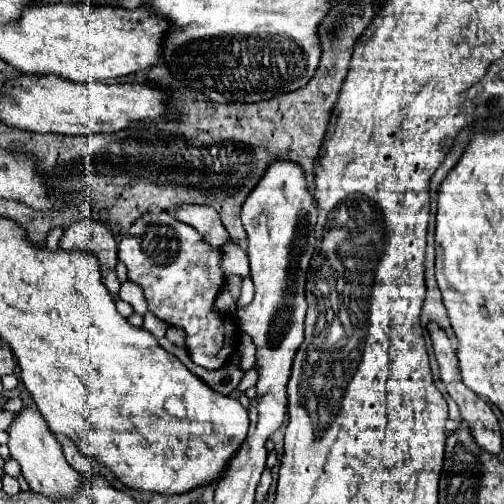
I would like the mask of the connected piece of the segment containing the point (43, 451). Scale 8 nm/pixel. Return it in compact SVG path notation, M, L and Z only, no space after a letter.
M22 406L20 412L16 412L10 428L8 428L8 448L10 456L20 464L22 476L28 480L30 488L48 496L64 496L64 498L74 498L78 492L78 486L82 484L80 474L66 462L62 444L56 440L56 436L50 432L48 424L40 416L38 408L34 406Z

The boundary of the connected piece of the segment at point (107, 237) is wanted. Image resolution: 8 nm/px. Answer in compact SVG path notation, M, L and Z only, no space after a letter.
M76 220L72 226L66 228L60 248L72 250L72 248L84 248L96 254L98 262L106 270L114 270L118 258L116 258L116 238L108 224L94 222L94 220Z

